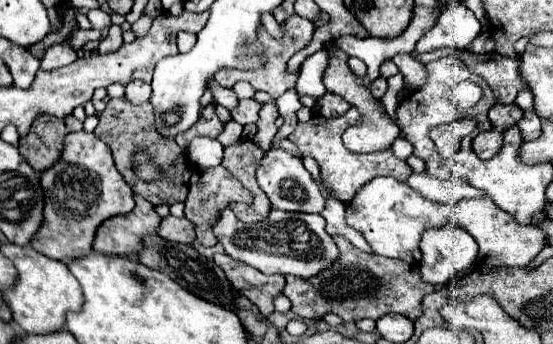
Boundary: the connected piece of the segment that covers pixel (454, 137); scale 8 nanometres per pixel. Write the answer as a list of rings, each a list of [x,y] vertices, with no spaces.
[[[458,119],[458,121],[452,121],[450,125],[440,125],[432,129],[432,137],[436,141],[434,145],[438,147],[438,153],[442,157],[454,155],[460,147],[460,141],[474,129],[476,129],[474,119]]]

